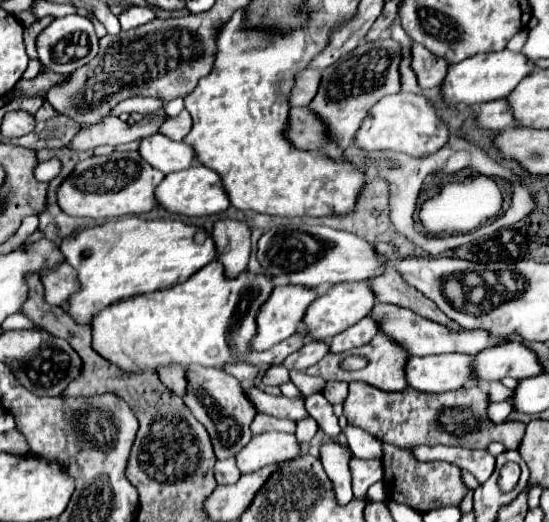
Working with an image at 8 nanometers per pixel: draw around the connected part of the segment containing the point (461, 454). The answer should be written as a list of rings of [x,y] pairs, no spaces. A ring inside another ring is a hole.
[[[436,445],[436,447],[410,447],[410,451],[420,461],[440,459],[440,461],[454,463],[462,469],[468,469],[478,479],[478,483],[486,483],[496,467],[496,459],[488,451],[478,451],[478,449]]]

